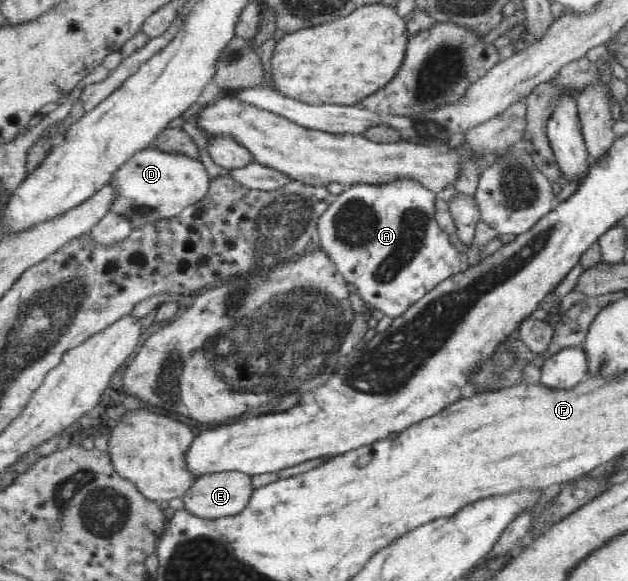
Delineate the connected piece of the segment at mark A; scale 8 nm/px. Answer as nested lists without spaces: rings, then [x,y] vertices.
[[[399,179],[380,186],[362,183],[345,188],[322,216],[317,236],[320,249],[332,256],[372,309],[355,317],[339,364],[348,361],[357,350],[356,345],[370,331],[368,321],[373,311],[382,311],[394,319],[400,317],[448,278],[468,267],[469,259],[450,243],[447,231],[439,224],[439,196],[415,179]]]

